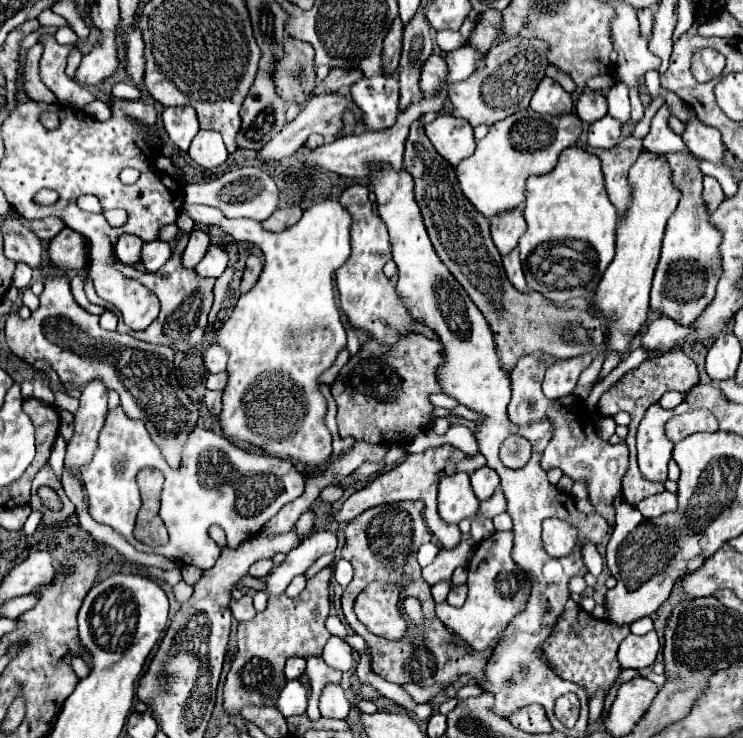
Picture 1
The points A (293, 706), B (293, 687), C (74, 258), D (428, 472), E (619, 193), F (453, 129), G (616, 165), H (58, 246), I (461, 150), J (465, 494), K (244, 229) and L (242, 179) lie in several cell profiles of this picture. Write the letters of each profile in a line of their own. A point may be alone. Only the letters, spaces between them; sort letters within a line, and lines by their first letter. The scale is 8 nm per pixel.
A B
C H
D
E G
F I
J
K
L

